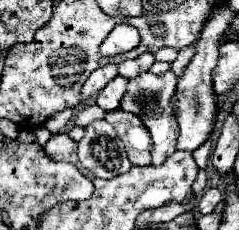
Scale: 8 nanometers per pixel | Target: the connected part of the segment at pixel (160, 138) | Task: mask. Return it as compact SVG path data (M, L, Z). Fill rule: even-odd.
M172 71L162 73L162 75L152 75L152 73L142 73L134 79L128 81L126 93L120 101L120 109L134 113L142 119L142 123L148 127L152 141L154 141L154 149L152 149L152 165L162 165L174 151L176 151L176 141L180 135L180 125L176 119L176 113L172 109L172 97L176 93L176 75Z

